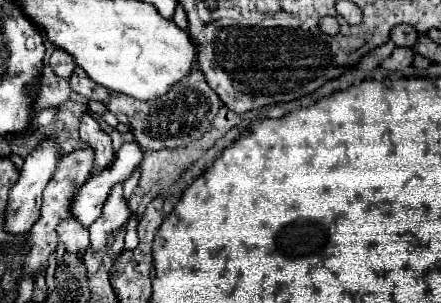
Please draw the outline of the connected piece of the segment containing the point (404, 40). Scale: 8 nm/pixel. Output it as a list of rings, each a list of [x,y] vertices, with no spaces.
[[[399,24],[391,30],[391,40],[397,44],[397,46],[413,46],[411,40],[417,40],[417,30],[413,26],[407,26],[407,24]]]

